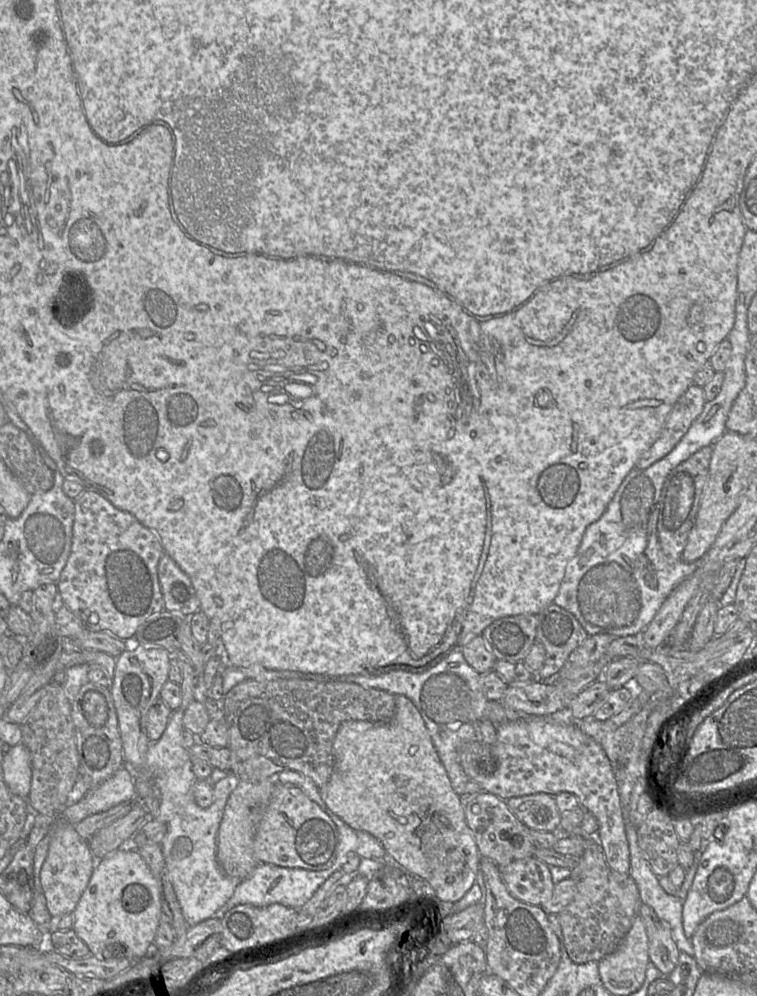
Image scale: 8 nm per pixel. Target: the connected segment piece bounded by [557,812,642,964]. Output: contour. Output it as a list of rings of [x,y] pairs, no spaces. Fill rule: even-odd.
[[[589,812],[578,820],[573,820],[571,834],[561,827],[561,834],[579,836],[587,841],[586,849],[580,857],[579,865],[572,870],[576,882],[574,900],[557,914],[564,945],[569,957],[577,964],[590,961],[599,962],[613,953],[639,916],[642,905],[636,883],[629,874],[620,874],[607,864],[603,850],[597,841],[598,822]]]

